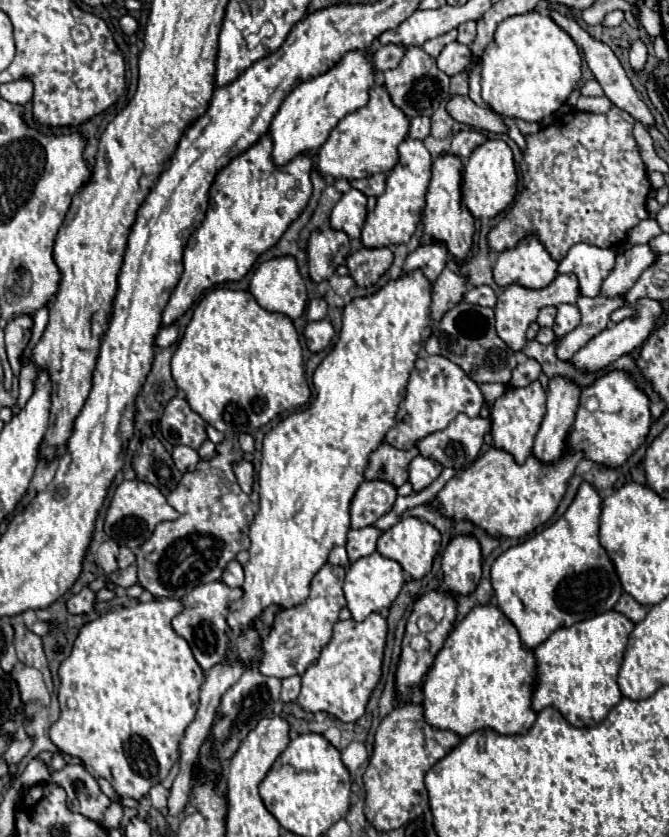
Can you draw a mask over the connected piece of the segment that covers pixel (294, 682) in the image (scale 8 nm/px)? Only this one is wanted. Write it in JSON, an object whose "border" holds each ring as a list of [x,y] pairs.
{"border":[[[294,675],[294,677],[286,677],[282,679],[282,703],[290,703],[290,701],[296,701],[300,693],[300,675]]]}

